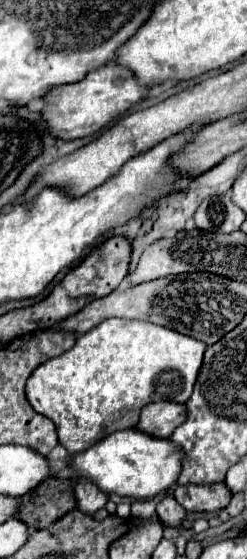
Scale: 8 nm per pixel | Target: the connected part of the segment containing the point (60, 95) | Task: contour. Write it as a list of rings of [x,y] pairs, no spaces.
[[[110,62],[86,74],[86,78],[80,82],[56,86],[50,94],[46,94],[48,104],[42,110],[42,114],[54,136],[62,140],[84,138],[84,136],[92,136],[104,130],[108,124],[118,120],[118,116],[122,116],[134,104],[144,100],[148,96],[148,90],[150,86],[142,86],[130,68]]]

